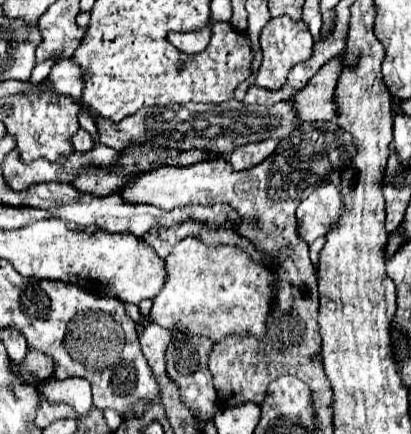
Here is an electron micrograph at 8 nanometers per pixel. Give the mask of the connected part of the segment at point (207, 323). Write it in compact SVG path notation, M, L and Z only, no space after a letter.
M188 236L178 242L166 258L166 270L168 280L160 294L154 298L152 308L152 318L156 324L168 330L184 332L186 336L208 336L214 342L220 342L230 334L238 334L242 338L254 336L258 340L266 338L266 318L272 314L272 302L276 294L276 274L252 262L244 250L232 246L208 248L200 240Z

